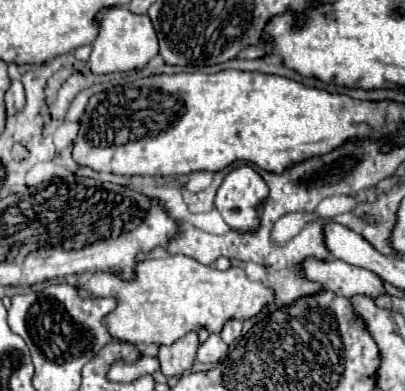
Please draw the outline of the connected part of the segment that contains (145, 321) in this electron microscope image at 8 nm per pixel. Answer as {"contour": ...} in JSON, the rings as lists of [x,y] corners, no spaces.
{"contour":[[[182,254],[140,262],[136,278],[128,282],[114,274],[90,274],[78,282],[78,290],[82,298],[114,298],[116,308],[104,318],[108,334],[114,340],[136,346],[174,344],[184,334],[198,332],[200,328],[218,334],[226,320],[246,320],[274,298],[264,282],[250,282],[238,266],[222,272],[216,266],[204,266]]]}

